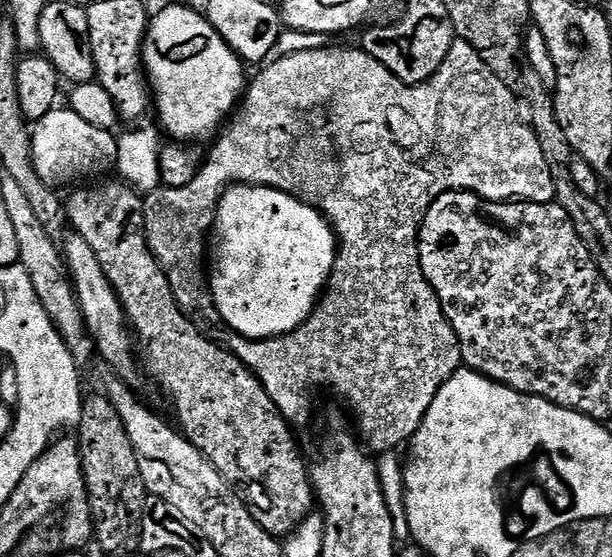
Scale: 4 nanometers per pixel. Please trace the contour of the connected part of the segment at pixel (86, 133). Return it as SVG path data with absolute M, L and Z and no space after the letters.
M57 107L41 121L35 122L32 129L32 154L38 175L53 187L80 181L83 177L96 177L99 173L111 170L117 163L112 159L112 142L117 139L109 130L86 123L71 107Z

